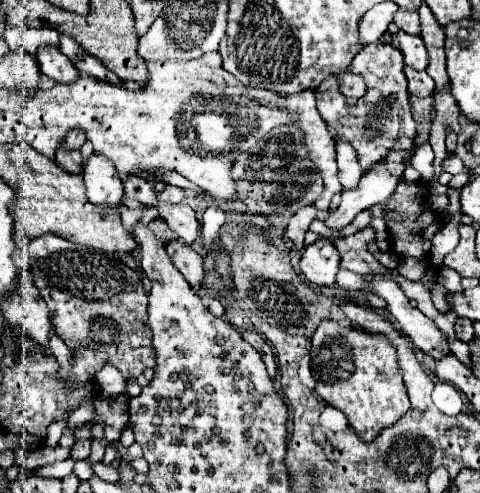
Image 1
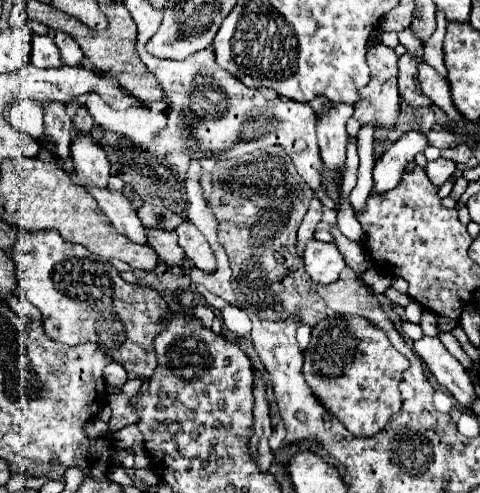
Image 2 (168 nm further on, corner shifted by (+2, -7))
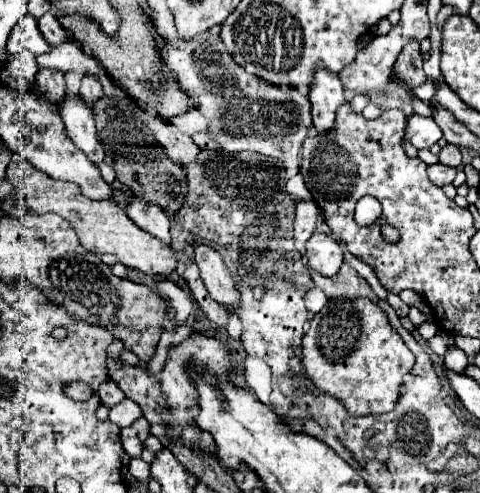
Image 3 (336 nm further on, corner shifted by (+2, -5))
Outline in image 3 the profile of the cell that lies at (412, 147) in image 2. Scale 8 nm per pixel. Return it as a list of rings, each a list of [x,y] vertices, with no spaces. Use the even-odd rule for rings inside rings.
[[[418,114],[408,118],[404,138],[412,142],[416,148],[430,148],[440,140],[440,136],[440,128],[432,118],[422,118]]]

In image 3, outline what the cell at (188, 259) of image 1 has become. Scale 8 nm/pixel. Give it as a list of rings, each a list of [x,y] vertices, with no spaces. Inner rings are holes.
[[[134,196],[130,200],[130,206],[128,206],[126,212],[128,212],[130,220],[138,228],[146,230],[148,234],[156,236],[162,244],[170,246],[170,218],[162,212],[160,206],[144,202],[144,200],[140,200],[140,198]]]

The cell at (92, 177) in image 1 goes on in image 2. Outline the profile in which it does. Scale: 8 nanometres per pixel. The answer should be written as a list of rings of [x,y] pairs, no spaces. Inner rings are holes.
[[[74,134],[70,140],[70,158],[74,162],[78,178],[90,180],[96,186],[106,186],[110,178],[110,162],[102,146],[90,136]]]

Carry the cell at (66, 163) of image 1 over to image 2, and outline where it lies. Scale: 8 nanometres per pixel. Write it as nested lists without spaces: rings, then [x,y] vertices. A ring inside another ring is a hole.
[[[46,104],[44,108],[44,132],[54,142],[54,152],[66,160],[70,156],[72,138],[72,118],[64,104]]]

